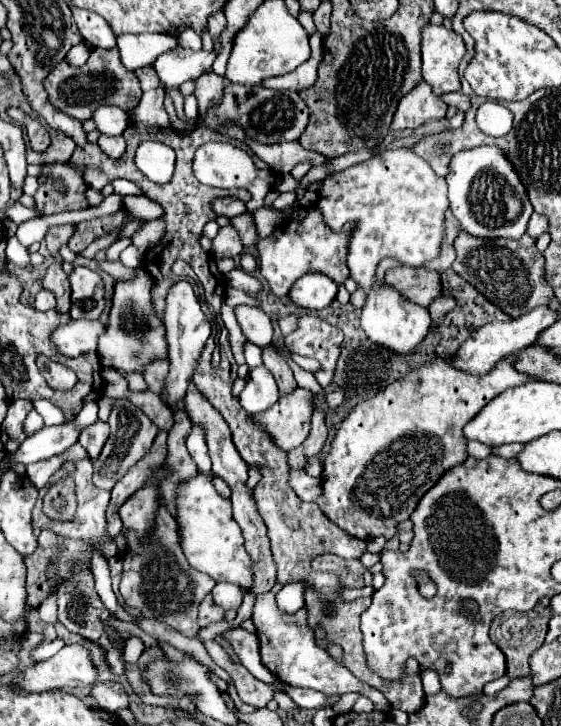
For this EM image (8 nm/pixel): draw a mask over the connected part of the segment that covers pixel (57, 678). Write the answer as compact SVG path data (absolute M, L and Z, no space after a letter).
M82 644L64 646L56 656L34 664L16 678L16 686L30 692L80 688L96 682L98 670Z

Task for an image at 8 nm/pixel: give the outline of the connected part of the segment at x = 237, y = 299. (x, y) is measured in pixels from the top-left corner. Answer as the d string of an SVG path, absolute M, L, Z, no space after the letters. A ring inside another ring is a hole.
M231 287L226 289L225 303L232 308L235 308L240 304L246 304L248 306L256 307L259 306L259 302L255 297L249 296L243 291Z

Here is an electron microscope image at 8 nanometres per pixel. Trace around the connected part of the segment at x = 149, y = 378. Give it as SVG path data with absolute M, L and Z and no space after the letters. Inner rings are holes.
M158 358L158 360L152 360L146 368L144 368L144 380L146 380L146 386L152 390L152 392L160 392L162 388L162 382L168 374L168 366L170 366L170 360L168 358Z

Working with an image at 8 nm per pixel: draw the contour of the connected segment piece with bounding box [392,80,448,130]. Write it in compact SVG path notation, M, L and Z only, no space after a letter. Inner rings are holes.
M422 80L418 86L414 86L414 90L410 90L400 100L392 128L394 130L416 128L430 118L442 118L446 114L446 108L448 106L442 102L440 96L434 94L432 86Z

